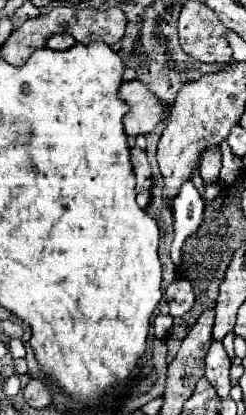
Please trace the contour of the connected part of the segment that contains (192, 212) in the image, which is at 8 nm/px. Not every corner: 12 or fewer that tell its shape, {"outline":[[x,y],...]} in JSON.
{"outline":[[193,181],[173,199],[173,263],[181,245],[203,223],[203,199]]}

